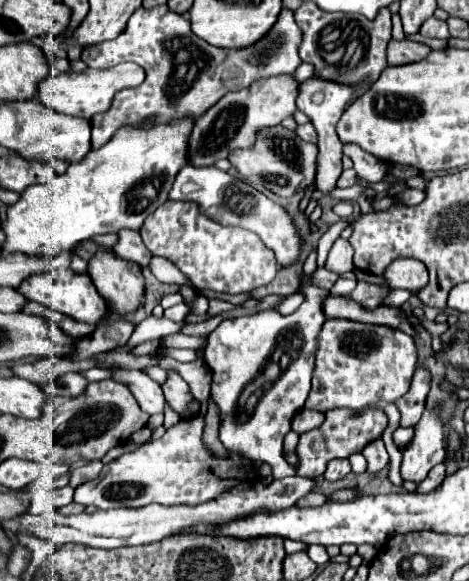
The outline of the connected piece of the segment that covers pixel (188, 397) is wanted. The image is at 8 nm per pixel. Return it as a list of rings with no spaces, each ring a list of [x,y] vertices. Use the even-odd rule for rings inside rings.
[[[170,371],[170,377],[168,381],[162,385],[164,387],[164,395],[166,395],[166,401],[168,405],[182,417],[188,409],[188,405],[192,403],[192,393],[190,393],[190,387],[188,383],[174,371]]]

